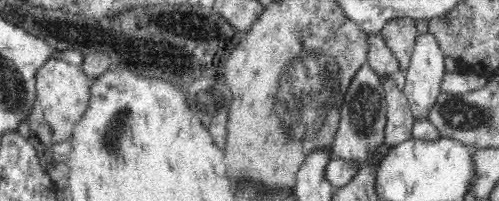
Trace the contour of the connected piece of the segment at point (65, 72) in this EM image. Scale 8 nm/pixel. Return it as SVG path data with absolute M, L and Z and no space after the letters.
M54 57L48 58L47 62L37 70L35 77L37 104L53 131L53 144L68 142L71 139L76 123L87 110L90 87L91 84L88 84L88 78L83 72L83 68L72 66L64 60L58 60Z

